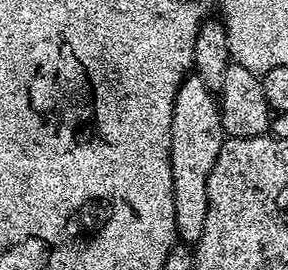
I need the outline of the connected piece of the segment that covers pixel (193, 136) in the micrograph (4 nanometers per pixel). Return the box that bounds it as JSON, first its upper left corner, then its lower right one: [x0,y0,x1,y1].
[171,75,225,243]

